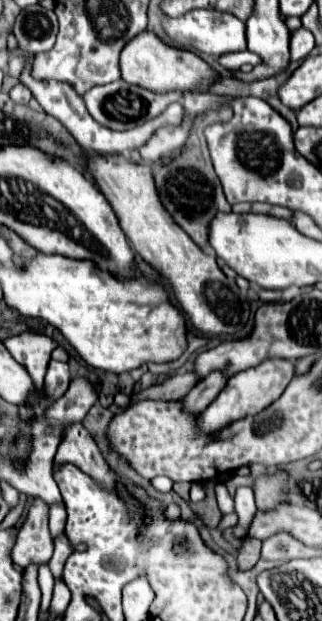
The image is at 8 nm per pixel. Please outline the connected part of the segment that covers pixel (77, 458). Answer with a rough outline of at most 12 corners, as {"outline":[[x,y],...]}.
{"outline":[[80,423],[66,425],[54,463],[74,463],[106,489],[114,471]]}

